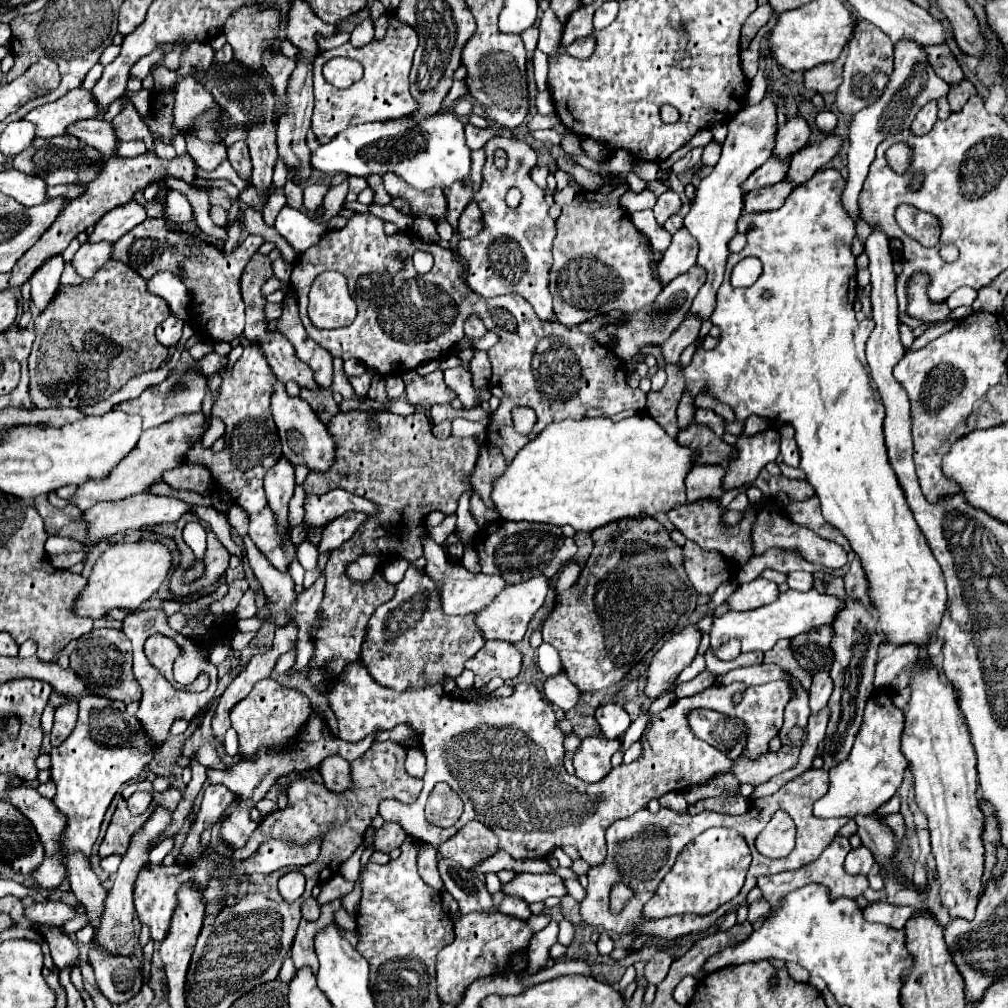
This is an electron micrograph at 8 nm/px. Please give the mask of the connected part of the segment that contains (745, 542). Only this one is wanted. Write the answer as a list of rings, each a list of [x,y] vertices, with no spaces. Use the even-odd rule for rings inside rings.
[[[697,501],[697,503],[687,503],[687,505],[681,505],[677,509],[671,509],[667,515],[671,519],[671,523],[675,525],[675,529],[679,529],[689,541],[695,541],[701,549],[705,551],[721,551],[727,559],[731,561],[737,561],[741,567],[751,559],[753,555],[753,545],[751,545],[751,525],[755,521],[755,513],[757,513],[757,507],[749,505],[745,509],[745,517],[743,521],[737,525],[737,527],[729,527],[725,529],[721,525],[721,515],[723,511],[711,503],[711,501]]]

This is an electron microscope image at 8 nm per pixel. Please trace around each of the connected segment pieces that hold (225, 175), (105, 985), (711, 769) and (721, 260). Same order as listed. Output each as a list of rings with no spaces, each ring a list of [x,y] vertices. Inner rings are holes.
[[[228,160],[223,161],[219,167],[211,172],[205,171],[201,169],[197,165],[197,169],[195,171],[195,176],[203,178],[203,179],[225,179],[230,181],[233,185],[235,185],[239,192],[244,191],[248,186],[249,183],[246,181],[242,181],[233,167],[230,165]]]
[[[91,943],[89,959],[91,967],[95,969],[97,985],[111,1003],[127,1003],[141,991],[141,971],[131,963],[129,957],[103,953]]]
[[[361,661],[347,665],[341,677],[325,677],[321,669],[311,667],[305,677],[313,689],[327,699],[339,725],[339,737],[345,741],[359,741],[375,729],[393,729],[399,723],[409,723],[421,733],[421,745],[427,755],[423,788],[413,804],[406,805],[395,799],[383,801],[379,813],[385,821],[399,823],[413,839],[439,847],[465,823],[477,819],[497,833],[499,849],[505,849],[517,861],[545,859],[553,847],[573,845],[591,867],[605,861],[605,829],[613,821],[631,817],[639,809],[645,809],[651,799],[659,799],[665,793],[681,791],[683,787],[699,787],[709,783],[711,777],[731,773],[735,759],[729,759],[727,753],[705,741],[693,741],[685,719],[689,709],[705,707],[741,719],[749,729],[743,759],[753,761],[767,753],[769,741],[779,735],[783,709],[791,699],[785,681],[771,681],[749,689],[745,683],[731,683],[711,685],[693,697],[677,699],[657,715],[647,711],[647,737],[643,731],[639,739],[643,753],[639,759],[615,767],[605,779],[593,785],[569,775],[563,767],[563,731],[557,727],[551,703],[543,699],[533,683],[515,685],[511,697],[475,705],[447,695],[441,685],[397,693],[385,685],[377,685]],[[735,691],[743,691],[741,705],[731,703]],[[439,781],[451,785],[465,803],[465,813],[449,829],[431,825],[423,815],[427,795]]]
[[[769,89],[765,99],[755,107],[745,107],[741,113],[735,115],[735,119],[729,121],[729,133],[723,143],[723,153],[715,169],[701,179],[697,187],[697,195],[691,203],[691,211],[685,217],[685,227],[699,243],[699,257],[697,265],[707,269],[707,281],[699,289],[691,313],[697,313],[703,321],[709,319],[709,315],[715,309],[715,293],[723,281],[725,273],[725,261],[729,257],[729,241],[737,235],[737,221],[743,213],[743,189],[741,185],[747,181],[747,177],[761,167],[773,153],[775,145],[775,133],[777,133],[777,105],[783,101],[783,93],[777,89]]]

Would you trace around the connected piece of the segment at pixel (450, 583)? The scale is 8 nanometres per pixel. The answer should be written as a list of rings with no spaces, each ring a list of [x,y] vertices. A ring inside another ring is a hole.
[[[427,537],[423,541],[423,557],[427,559],[425,571],[433,579],[439,589],[441,589],[441,605],[443,612],[447,615],[466,615],[468,613],[477,613],[501,593],[501,589],[507,587],[503,577],[489,577],[485,573],[471,573],[463,565],[451,565],[447,561],[447,555],[441,545],[433,541],[433,537]]]

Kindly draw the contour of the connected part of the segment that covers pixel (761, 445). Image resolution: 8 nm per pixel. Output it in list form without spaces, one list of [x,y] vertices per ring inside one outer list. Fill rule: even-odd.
[[[767,429],[753,437],[739,437],[735,447],[739,449],[739,457],[727,467],[723,479],[725,489],[751,483],[767,463],[779,457],[779,431]]]

